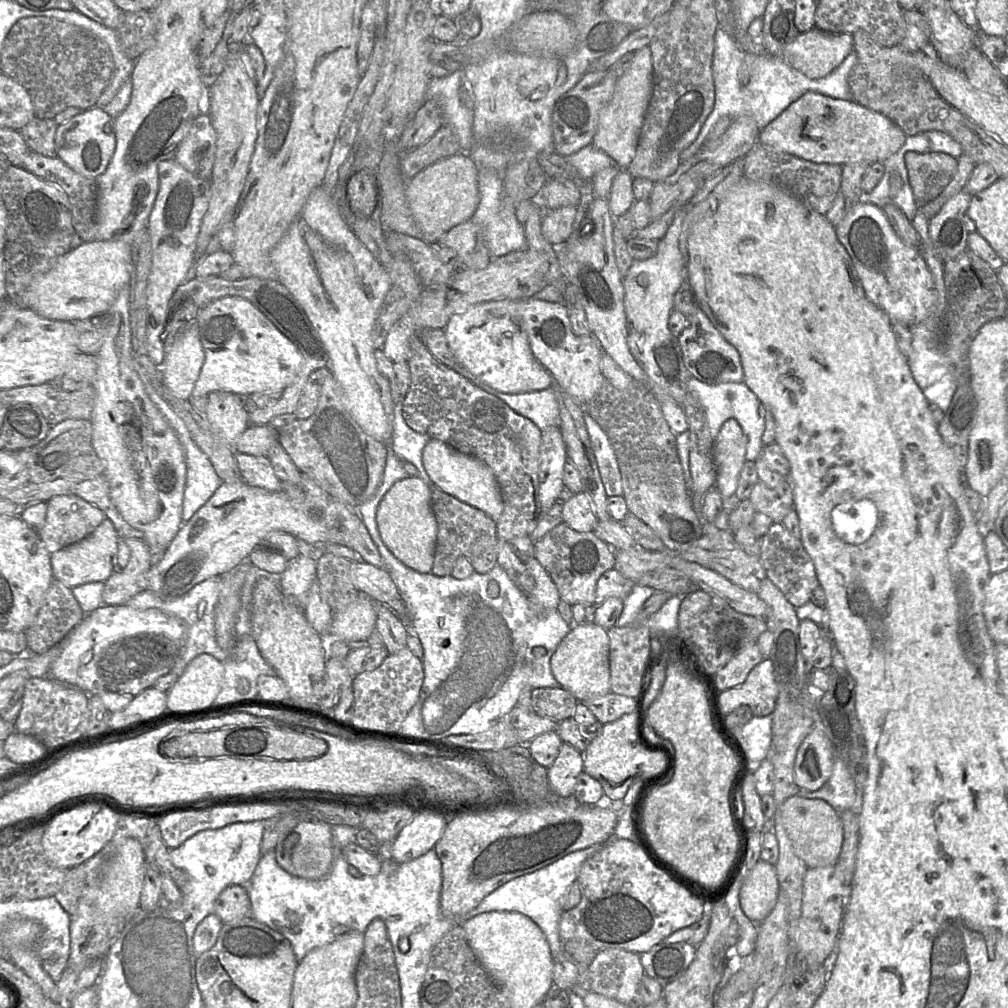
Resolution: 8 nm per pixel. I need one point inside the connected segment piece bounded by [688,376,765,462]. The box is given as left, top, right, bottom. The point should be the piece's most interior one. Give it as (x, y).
(721, 402)

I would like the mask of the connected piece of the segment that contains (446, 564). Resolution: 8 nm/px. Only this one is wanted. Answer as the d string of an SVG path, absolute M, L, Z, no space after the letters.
M427 483L431 491L431 506L437 522L437 540L431 573L443 577L452 574L459 557L466 557L479 574L488 573L498 564L495 535L497 524L483 511Z

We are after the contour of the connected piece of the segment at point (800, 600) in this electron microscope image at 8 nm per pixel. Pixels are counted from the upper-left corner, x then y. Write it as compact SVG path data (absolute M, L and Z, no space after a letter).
M773 522L768 532L761 538L760 560L767 577L780 589L787 600L799 607L811 600L819 581L813 560L805 550L801 540L794 537L783 525Z

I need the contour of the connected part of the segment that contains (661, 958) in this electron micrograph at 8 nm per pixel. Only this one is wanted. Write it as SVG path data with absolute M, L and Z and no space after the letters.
M661 942L640 954L645 974L661 985L679 978L695 958L696 947L688 942Z

